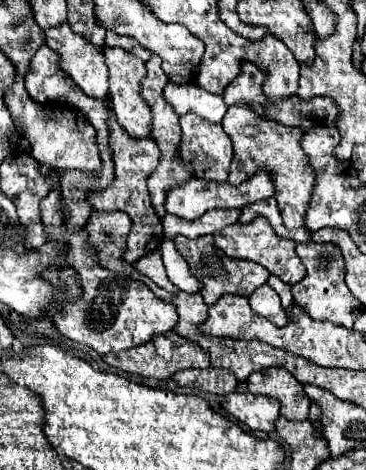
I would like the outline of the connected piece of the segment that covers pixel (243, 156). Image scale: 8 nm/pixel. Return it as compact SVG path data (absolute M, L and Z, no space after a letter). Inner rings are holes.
M245 104L229 106L221 124L233 140L235 150L227 182L239 186L241 182L255 176L259 170L265 170L273 178L275 200L285 220L285 228L301 228L303 214L307 212L307 198L311 198L311 182L315 182L315 178L311 178L311 170L307 170L307 164L303 162L303 148L299 146L299 138L303 136L303 132L299 128L261 118Z

